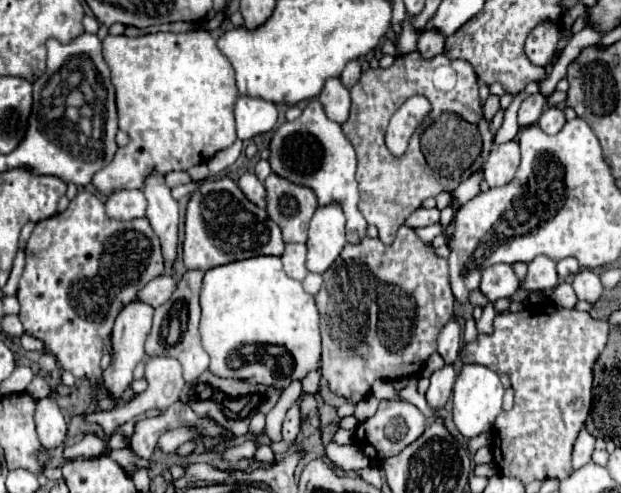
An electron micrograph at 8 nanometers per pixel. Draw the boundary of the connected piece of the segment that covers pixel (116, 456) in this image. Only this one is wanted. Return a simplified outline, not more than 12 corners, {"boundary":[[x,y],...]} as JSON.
{"boundary":[[116,449],[112,457],[128,475],[134,467],[150,469],[150,461],[130,449]]}

